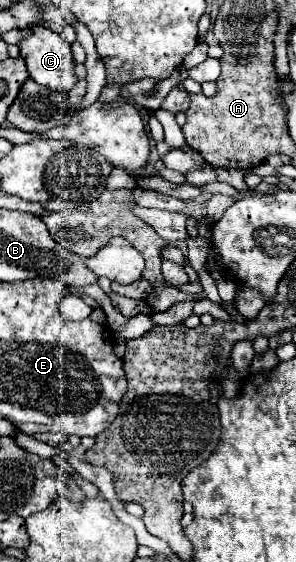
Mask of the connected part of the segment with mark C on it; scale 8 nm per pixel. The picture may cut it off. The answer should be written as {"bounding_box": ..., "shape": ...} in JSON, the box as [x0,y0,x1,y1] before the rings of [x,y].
{"bounding_box":[19,23,77,93],"shape":[[[43,23],[29,27],[29,31],[31,33],[19,41],[19,53],[21,53],[21,57],[27,63],[29,75],[39,85],[45,85],[45,87],[55,89],[55,91],[69,93],[69,89],[73,89],[77,85],[77,79],[73,75],[75,61],[73,61],[73,55],[71,55],[71,45],[59,33],[55,33],[53,29],[45,27]]]}

